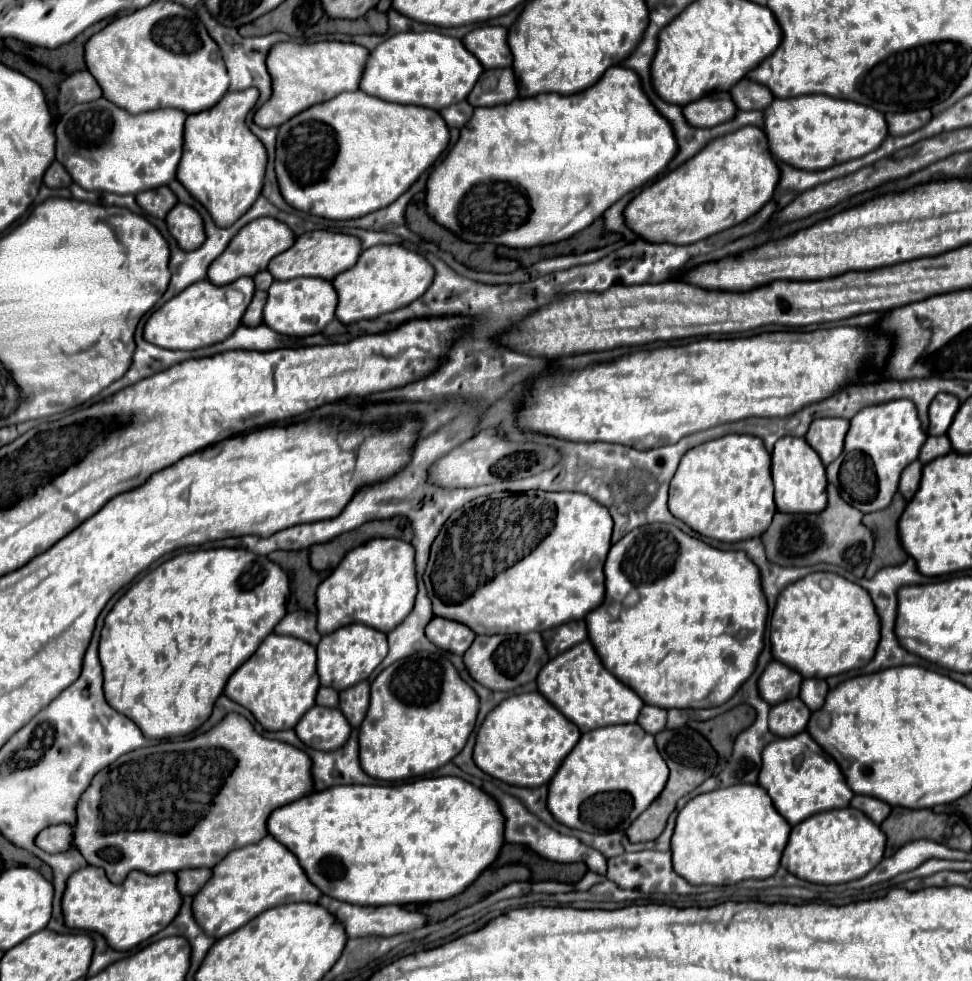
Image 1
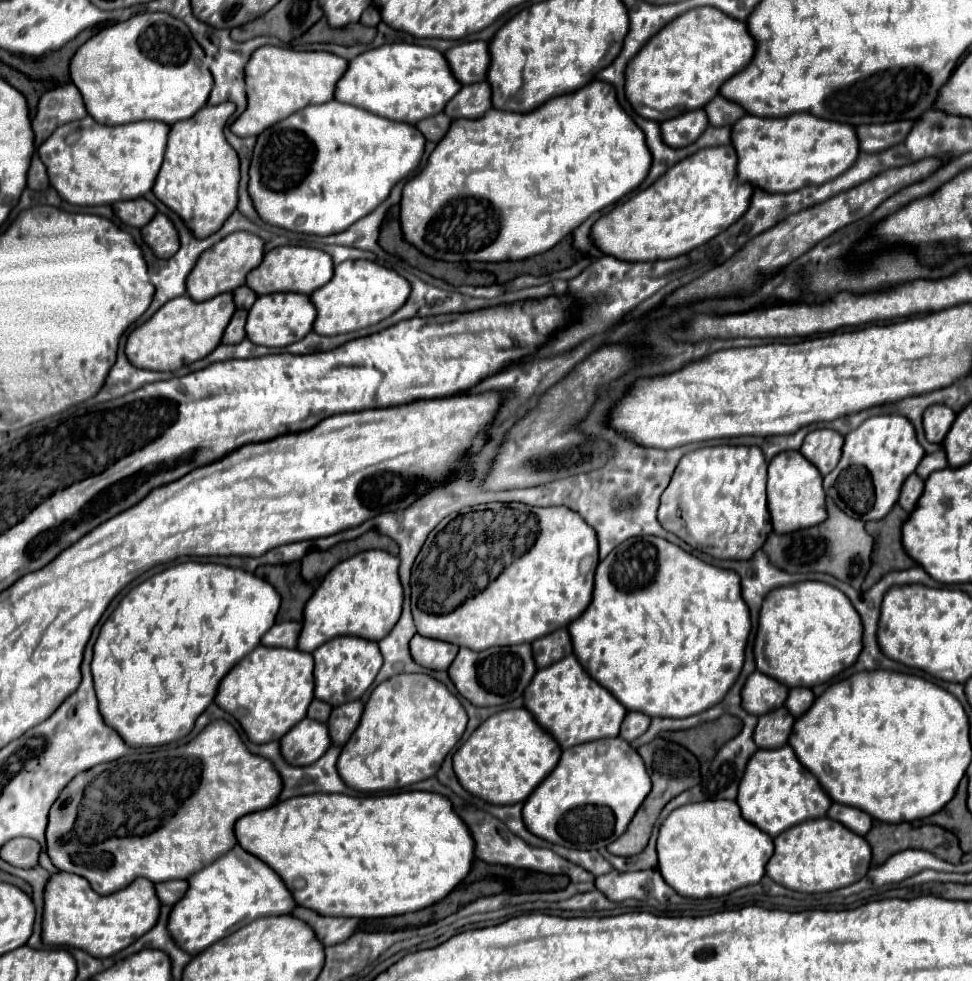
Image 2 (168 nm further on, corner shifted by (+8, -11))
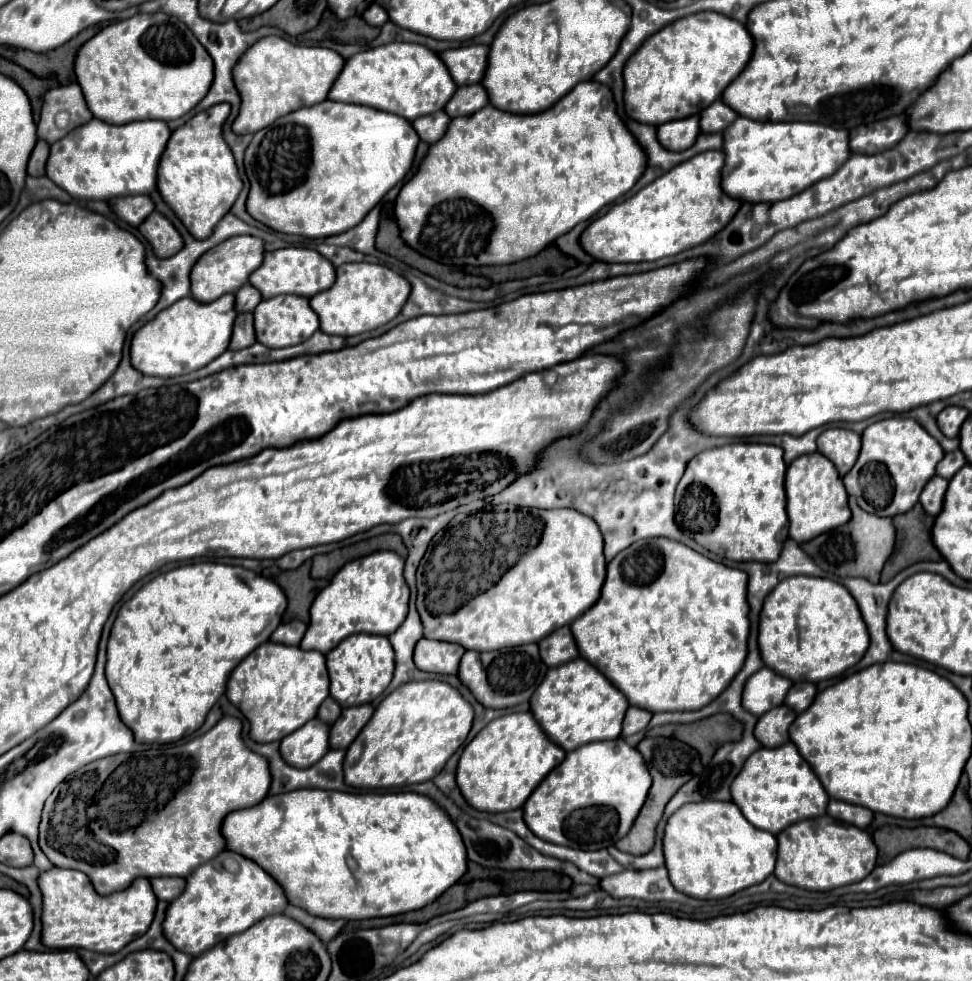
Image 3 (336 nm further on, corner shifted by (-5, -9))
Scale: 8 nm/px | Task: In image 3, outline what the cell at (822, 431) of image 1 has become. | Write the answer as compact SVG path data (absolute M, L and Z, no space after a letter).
M827 429L817 439L817 449L833 461L839 475L847 475L861 449L861 437L847 429Z

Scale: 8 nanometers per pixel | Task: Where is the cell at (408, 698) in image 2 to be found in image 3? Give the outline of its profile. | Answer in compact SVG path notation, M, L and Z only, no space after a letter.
M411 681L391 691L369 723L347 747L343 775L357 789L393 789L433 779L447 759L465 743L473 723L473 707L443 681Z

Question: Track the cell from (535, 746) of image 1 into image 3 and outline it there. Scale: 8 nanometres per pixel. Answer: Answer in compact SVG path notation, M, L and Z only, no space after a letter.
M509 713L503 717L493 719L487 727L483 727L475 739L463 749L461 757L459 757L459 765L457 765L457 787L461 791L461 795L465 797L465 801L477 809L477 811L485 811L485 813L503 813L507 809L519 809L527 797L531 795L531 791L545 779L545 775L549 771L553 771L561 761L565 759L565 751L559 749L559 745L555 745L537 725L537 721L531 717L531 713Z

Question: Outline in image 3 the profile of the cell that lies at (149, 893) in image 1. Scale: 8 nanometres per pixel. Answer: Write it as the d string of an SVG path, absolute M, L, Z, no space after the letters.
M53 867L39 873L39 891L43 893L41 943L47 949L89 949L99 953L117 953L149 929L157 907L157 897L151 883L143 877L135 879L119 893L101 897L95 893L85 873Z

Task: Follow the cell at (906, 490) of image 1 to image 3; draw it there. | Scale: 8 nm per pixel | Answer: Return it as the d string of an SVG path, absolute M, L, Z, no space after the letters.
M935 475L935 477L925 485L925 489L923 489L919 501L921 501L923 509L925 509L929 515L935 517L935 515L941 513L947 485L949 485L949 481L943 479L943 477L939 477L939 475Z

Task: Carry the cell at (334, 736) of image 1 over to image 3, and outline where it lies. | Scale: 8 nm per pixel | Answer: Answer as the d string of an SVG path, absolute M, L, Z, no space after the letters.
M317 717L311 719L307 725L299 727L295 733L287 735L279 745L283 761L295 767L313 765L327 751L329 751L329 725L325 725Z

